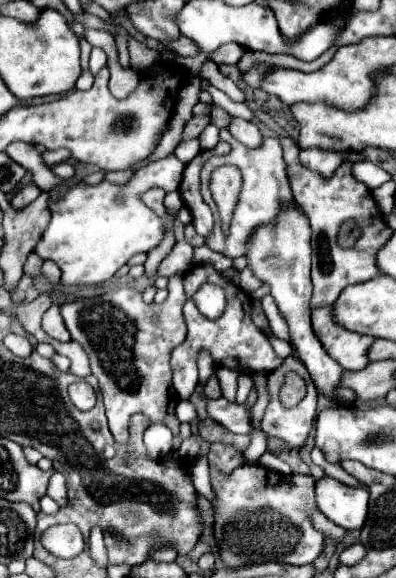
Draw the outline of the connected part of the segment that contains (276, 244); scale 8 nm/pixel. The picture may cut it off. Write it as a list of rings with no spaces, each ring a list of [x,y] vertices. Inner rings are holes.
[[[290,206],[282,208],[276,224],[262,224],[252,232],[252,238],[246,246],[246,260],[252,274],[270,286],[270,294],[276,300],[280,312],[288,320],[288,328],[292,334],[292,346],[298,352],[298,358],[308,368],[314,384],[318,390],[322,390],[326,396],[336,398],[332,392],[340,382],[342,368],[336,360],[332,360],[326,350],[322,348],[320,340],[312,332],[310,326],[310,308],[308,300],[312,294],[312,282],[310,282],[310,224],[304,212],[300,208]]]

